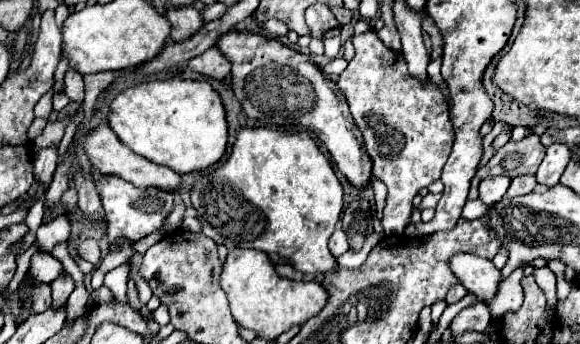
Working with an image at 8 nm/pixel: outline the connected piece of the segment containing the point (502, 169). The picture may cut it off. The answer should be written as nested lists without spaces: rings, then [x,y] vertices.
[[[537,134],[525,136],[521,142],[509,140],[495,156],[485,164],[473,178],[471,182],[471,192],[469,198],[477,196],[477,186],[483,178],[495,176],[495,174],[507,174],[509,178],[519,176],[519,174],[535,174],[541,160],[545,156],[545,146],[541,144]]]

